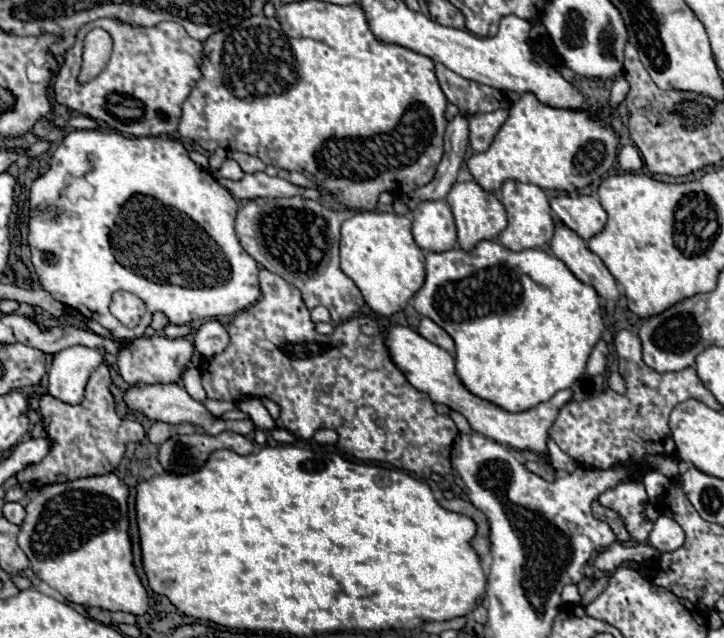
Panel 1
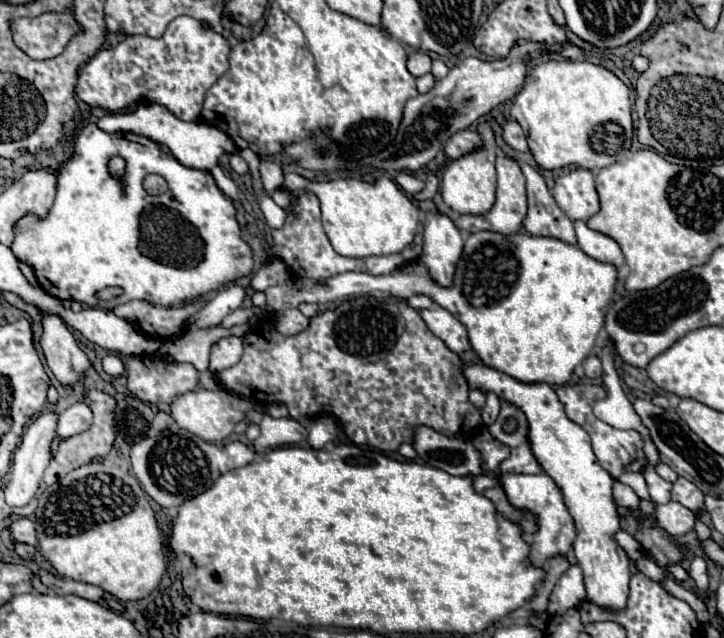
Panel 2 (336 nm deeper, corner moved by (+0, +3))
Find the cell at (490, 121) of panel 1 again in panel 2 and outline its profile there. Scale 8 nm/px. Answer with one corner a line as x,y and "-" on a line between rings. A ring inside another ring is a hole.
506,121
502,125
502,139
504,139
506,145
510,145
516,151
528,151
526,137
522,133
522,127
516,121

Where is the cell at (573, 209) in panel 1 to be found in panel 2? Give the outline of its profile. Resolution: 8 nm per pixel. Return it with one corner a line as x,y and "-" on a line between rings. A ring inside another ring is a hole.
574,169
562,173
554,183
552,197
572,221
588,221
600,211
594,175
588,169

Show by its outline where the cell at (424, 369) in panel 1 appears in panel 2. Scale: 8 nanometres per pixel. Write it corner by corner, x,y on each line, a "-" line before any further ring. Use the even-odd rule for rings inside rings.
468,363
462,367
462,373
468,381
470,389
478,389
482,393
496,393
500,401
510,401
512,405
520,407
528,419
528,437
530,449
554,483
560,487
564,503
574,519
576,525
576,539
574,539
574,553
578,565
584,573
586,595
592,603
604,609
622,609
628,597
628,579
630,579
630,559
624,549
618,545
614,535
620,531
620,513
612,497
612,483
614,479
600,467
588,433
570,421
564,413
564,407
556,395
556,391
546,383
520,383
506,373
500,373
492,367
482,363

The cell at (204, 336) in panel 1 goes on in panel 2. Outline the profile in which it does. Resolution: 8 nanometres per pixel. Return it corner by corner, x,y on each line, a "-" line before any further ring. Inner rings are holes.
222,337
222,341
216,341
212,345
210,353
210,371
220,373
232,365
236,365
242,357
242,339
240,337

